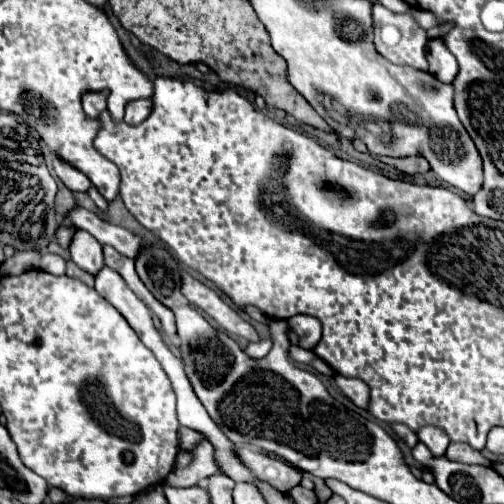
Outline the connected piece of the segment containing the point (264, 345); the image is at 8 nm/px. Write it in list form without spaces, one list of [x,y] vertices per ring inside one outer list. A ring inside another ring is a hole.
[[[263,338],[263,340],[259,340],[259,342],[253,342],[253,344],[249,344],[249,346],[245,348],[245,352],[247,352],[251,358],[263,358],[263,356],[269,354],[269,350],[271,350],[271,340],[269,340],[269,338]]]

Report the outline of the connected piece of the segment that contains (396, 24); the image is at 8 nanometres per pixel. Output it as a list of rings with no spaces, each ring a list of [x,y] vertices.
[[[375,2],[373,30],[375,48],[383,58],[393,64],[407,64],[419,70],[429,68],[425,50],[429,38],[415,24],[415,20],[411,20],[409,14],[395,14]]]

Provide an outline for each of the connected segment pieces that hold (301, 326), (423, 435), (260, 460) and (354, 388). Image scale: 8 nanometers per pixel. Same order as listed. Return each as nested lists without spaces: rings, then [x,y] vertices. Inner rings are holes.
[[[299,314],[299,316],[293,316],[287,322],[291,324],[291,330],[299,338],[297,346],[301,346],[305,350],[313,350],[315,344],[319,344],[319,340],[321,340],[321,322],[319,320]]]
[[[425,426],[417,432],[419,440],[433,452],[433,456],[443,456],[447,446],[449,446],[449,436],[445,432],[441,432],[441,428],[435,426]]]
[[[241,446],[239,448],[239,458],[261,478],[267,480],[271,486],[275,486],[281,492],[289,492],[293,486],[301,484],[301,472],[295,470],[289,464],[283,464],[281,460],[269,458],[261,450],[253,446]]]
[[[337,374],[337,386],[343,390],[343,394],[347,398],[351,398],[351,402],[359,408],[367,408],[369,404],[369,388],[363,380],[355,380],[355,378],[345,378],[341,374]]]

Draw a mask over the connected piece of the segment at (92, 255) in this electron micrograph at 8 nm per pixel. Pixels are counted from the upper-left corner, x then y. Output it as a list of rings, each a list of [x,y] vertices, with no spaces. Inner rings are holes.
[[[85,230],[75,232],[69,250],[71,250],[71,260],[91,276],[95,276],[105,266],[101,244]]]

